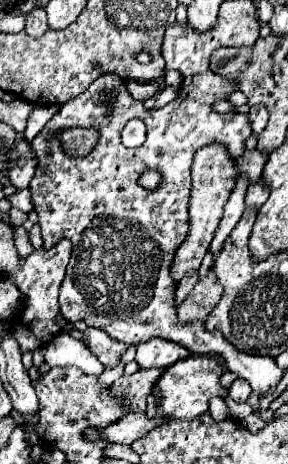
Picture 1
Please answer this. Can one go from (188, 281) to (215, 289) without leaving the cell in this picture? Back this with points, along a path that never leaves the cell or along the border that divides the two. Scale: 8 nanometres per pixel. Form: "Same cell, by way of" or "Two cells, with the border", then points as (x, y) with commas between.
Two cells, with the border (177, 308), (183, 304), (183, 300), (189, 296), (189, 292), (193, 290), (193, 286), (199, 280)

